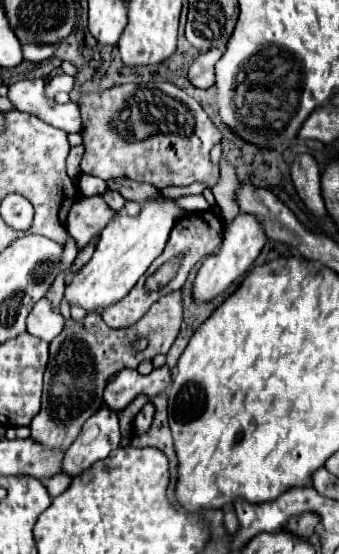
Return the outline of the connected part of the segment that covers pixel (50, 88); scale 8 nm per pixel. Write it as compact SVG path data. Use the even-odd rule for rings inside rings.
M58 74L50 80L50 84L46 86L46 96L54 98L54 94L58 91L70 92L74 86L74 78L68 74Z

